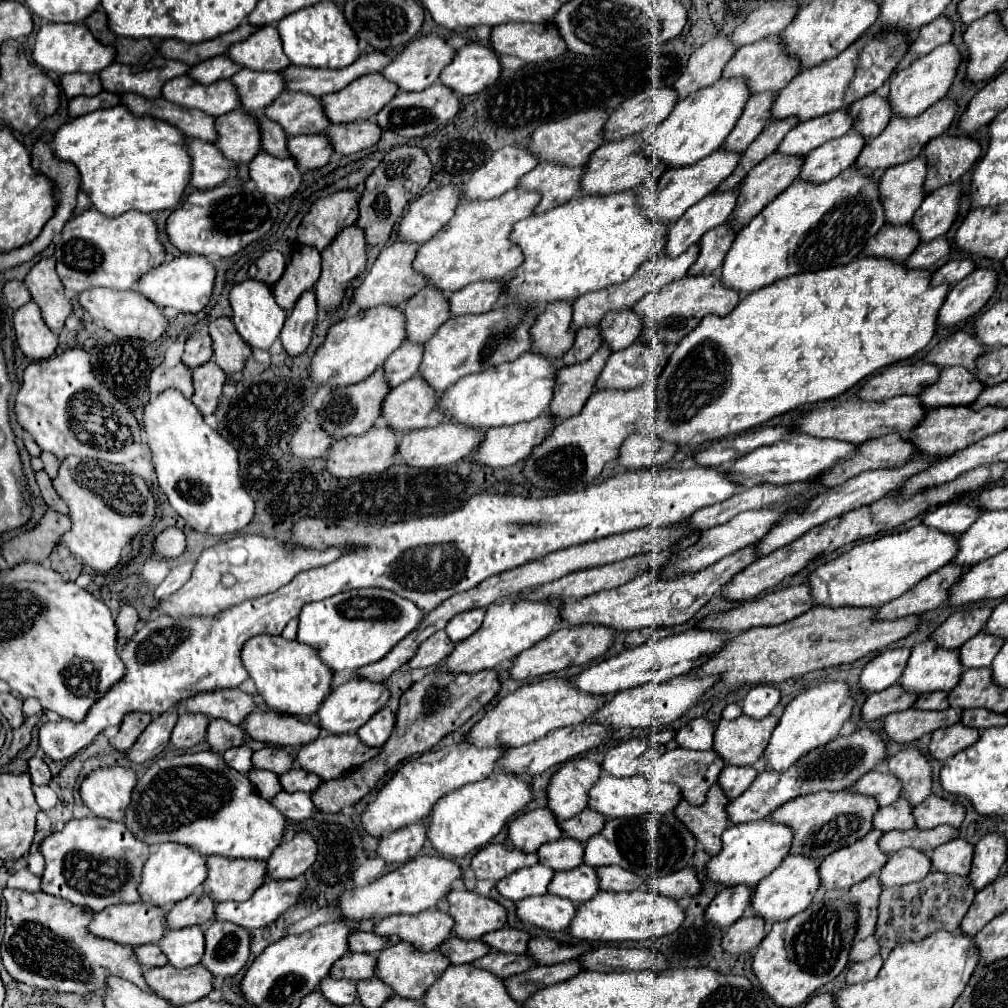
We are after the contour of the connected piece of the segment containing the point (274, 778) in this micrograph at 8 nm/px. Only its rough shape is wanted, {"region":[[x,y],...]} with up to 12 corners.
{"region":[[251,770],[247,778],[271,800],[279,788],[279,776],[269,770]]}

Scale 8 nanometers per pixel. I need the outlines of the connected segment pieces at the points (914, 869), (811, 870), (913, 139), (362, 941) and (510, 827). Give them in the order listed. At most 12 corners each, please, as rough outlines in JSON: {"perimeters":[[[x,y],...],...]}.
{"perimeters":[[[905,848],[879,872],[883,888],[905,886],[931,870],[927,854]],[[787,856],[751,896],[765,922],[803,912],[817,864]],[[939,100],[919,118],[891,118],[855,160],[885,170],[921,154],[955,118],[953,100]],[[353,930],[349,952],[379,952],[399,942],[397,936],[379,938]],[[543,808],[515,816],[507,838],[521,852],[559,840],[553,814]]]}

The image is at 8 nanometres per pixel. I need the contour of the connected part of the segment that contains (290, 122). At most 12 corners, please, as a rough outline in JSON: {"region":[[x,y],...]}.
{"region":[[281,92],[265,108],[287,136],[329,126],[319,98]]}

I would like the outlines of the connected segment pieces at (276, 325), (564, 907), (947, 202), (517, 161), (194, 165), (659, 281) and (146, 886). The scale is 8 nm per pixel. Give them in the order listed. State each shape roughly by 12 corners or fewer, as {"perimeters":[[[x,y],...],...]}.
{"perimeters":[[[253,278],[233,284],[237,332],[269,350],[287,312],[271,286]],[[529,896],[515,906],[521,922],[549,932],[565,930],[575,916],[571,900]],[[957,184],[925,196],[911,220],[921,244],[943,236],[959,208]],[[507,146],[463,184],[463,200],[489,200],[537,166],[525,146]],[[187,136],[189,184],[207,190],[225,182],[233,162],[205,140]],[[699,246],[643,262],[631,280],[573,302],[571,332],[681,280]],[[161,844],[145,862],[137,890],[165,908],[203,884],[203,856]]]}

